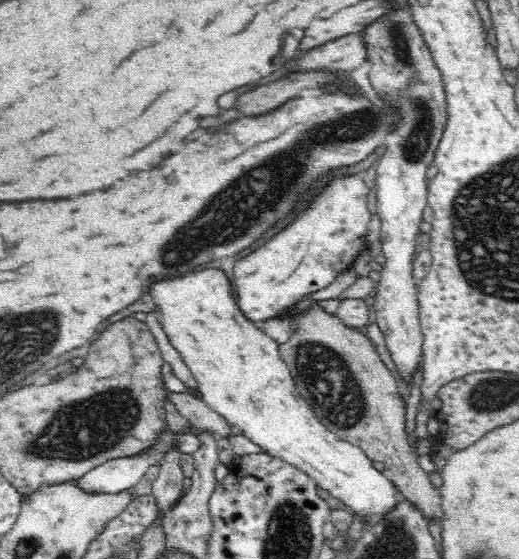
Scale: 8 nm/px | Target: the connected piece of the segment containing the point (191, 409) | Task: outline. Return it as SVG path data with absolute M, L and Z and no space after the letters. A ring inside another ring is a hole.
M170 393L169 401L175 406L176 410L183 415L191 424L198 429L211 431L221 438L239 435L231 424L223 416L219 416L206 402L197 399L186 393Z

